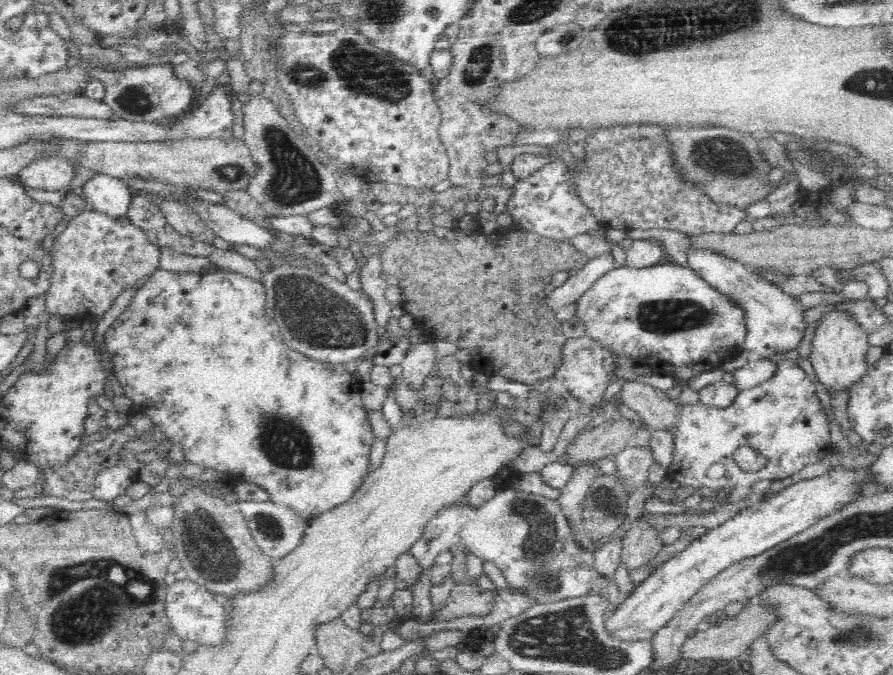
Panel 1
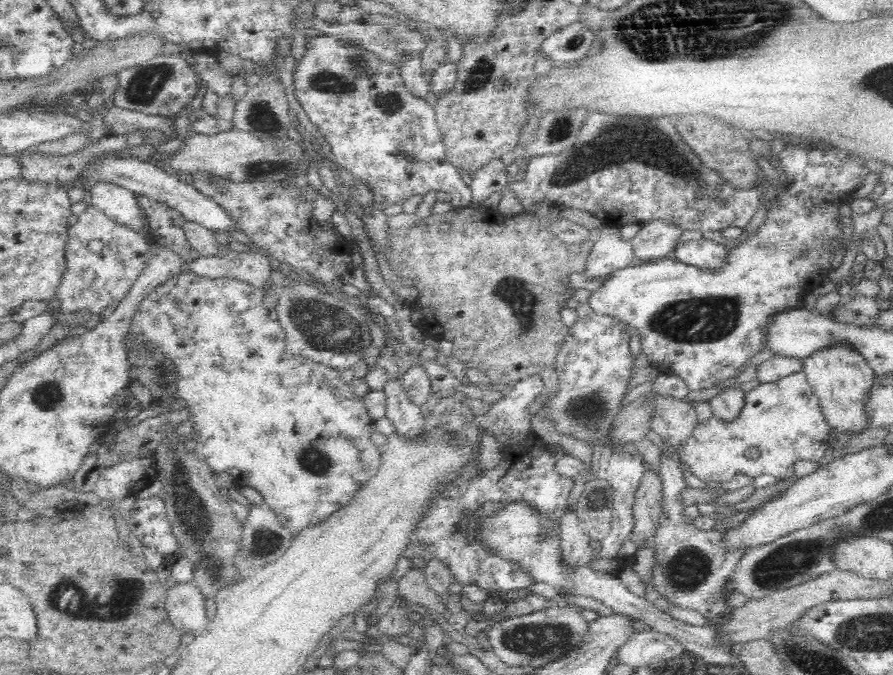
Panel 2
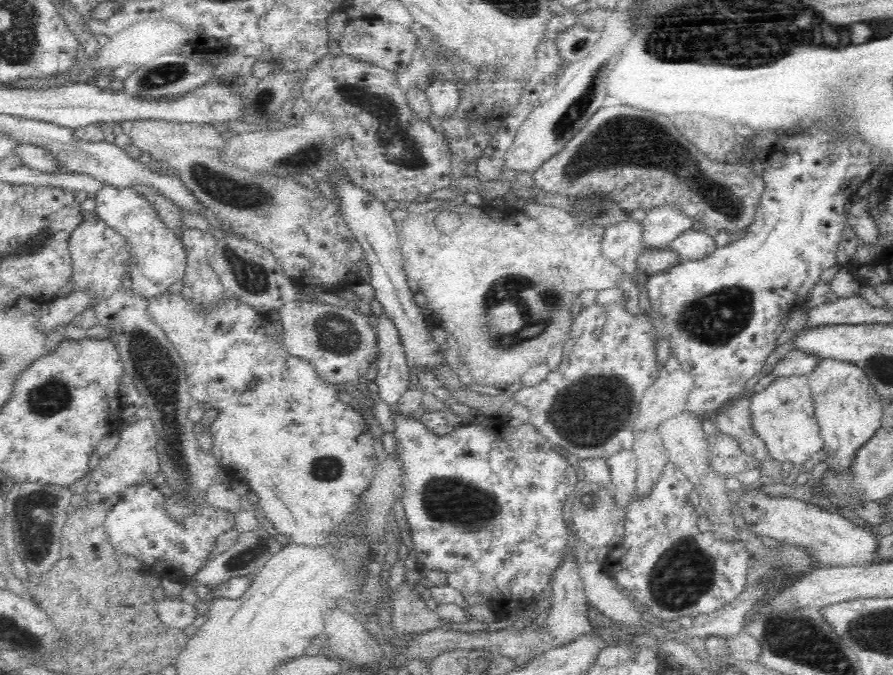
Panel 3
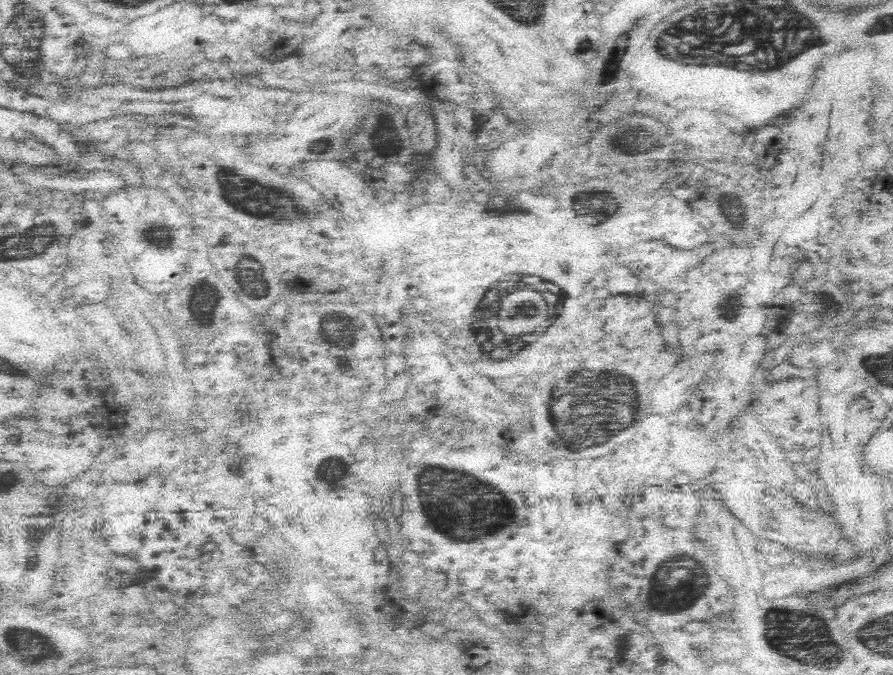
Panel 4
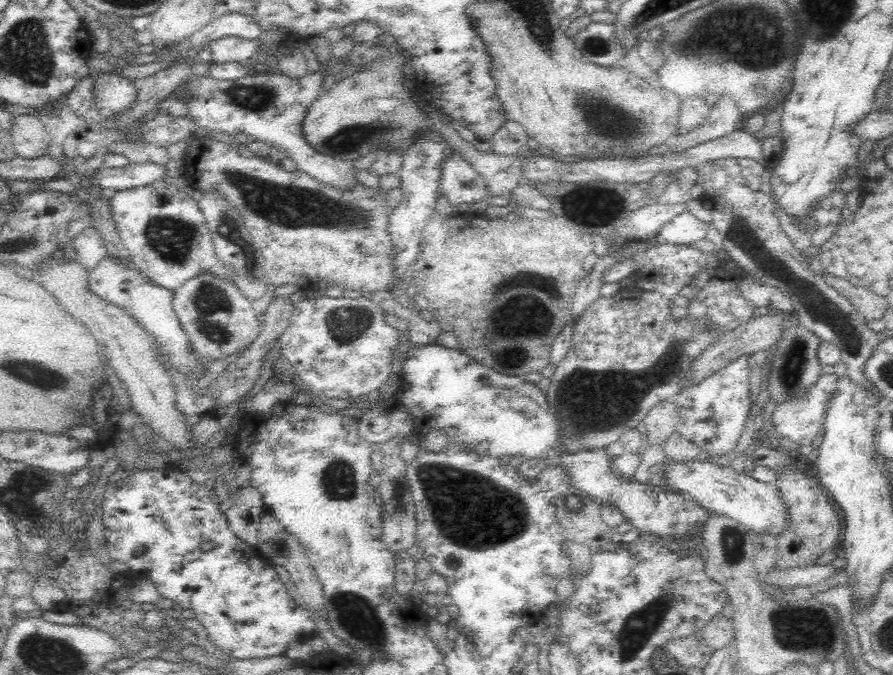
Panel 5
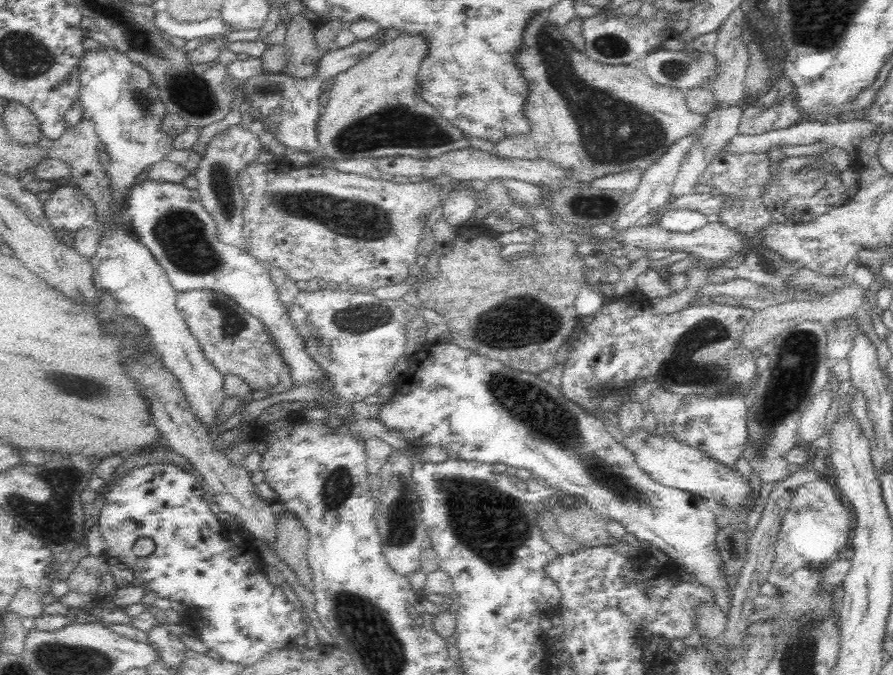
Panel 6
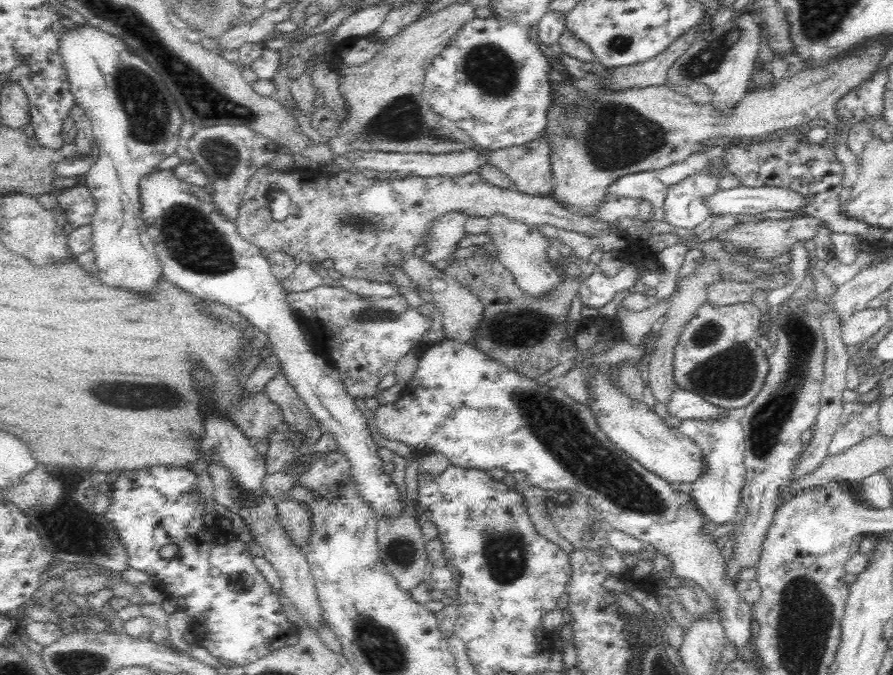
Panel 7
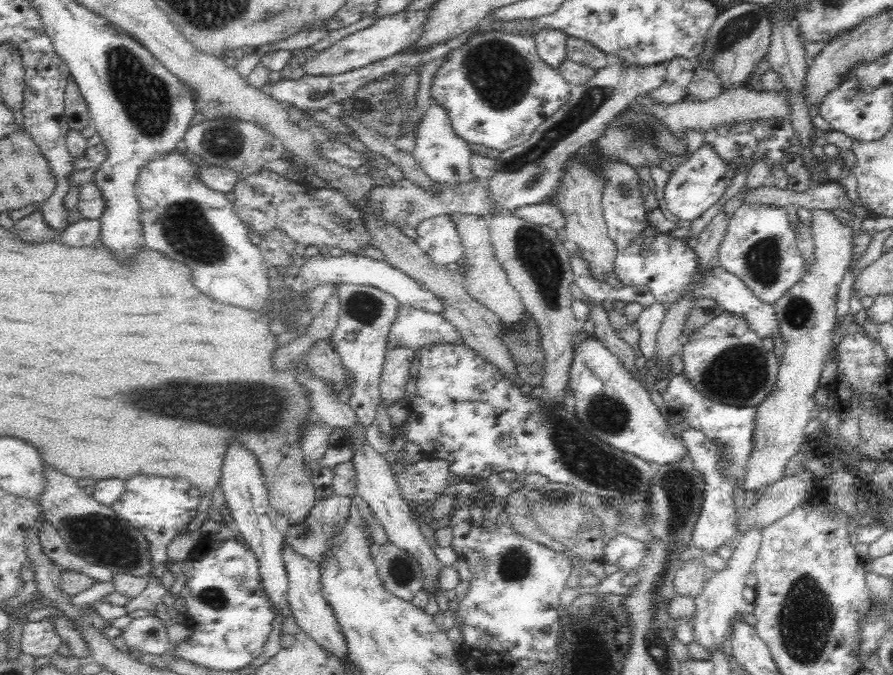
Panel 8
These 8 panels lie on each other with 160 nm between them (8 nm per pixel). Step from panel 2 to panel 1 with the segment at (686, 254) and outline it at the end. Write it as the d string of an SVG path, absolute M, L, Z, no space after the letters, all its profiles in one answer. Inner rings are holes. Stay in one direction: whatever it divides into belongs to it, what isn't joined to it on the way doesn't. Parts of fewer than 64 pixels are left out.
M712 249L687 250L687 264L698 273L698 276L706 279L710 285L718 287L722 293L734 297L746 311L748 321L748 334L746 336L746 348L756 352L760 358L770 358L774 354L784 354L800 348L800 342L806 338L808 321L804 318L804 312L808 307L796 301L796 297L786 294L769 282L763 281L757 273L736 261L724 253Z

